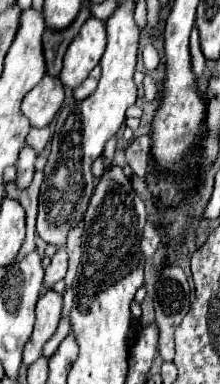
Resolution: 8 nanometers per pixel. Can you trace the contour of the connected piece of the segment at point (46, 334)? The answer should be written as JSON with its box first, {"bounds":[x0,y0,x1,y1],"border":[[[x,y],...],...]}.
{"bounds":[24,288,62,366],"border":[[[52,288],[46,290],[36,304],[36,324],[34,332],[30,336],[30,342],[24,346],[24,364],[30,366],[42,356],[44,344],[54,336],[58,322],[60,322],[60,312],[62,312],[62,296],[54,292]]]}

